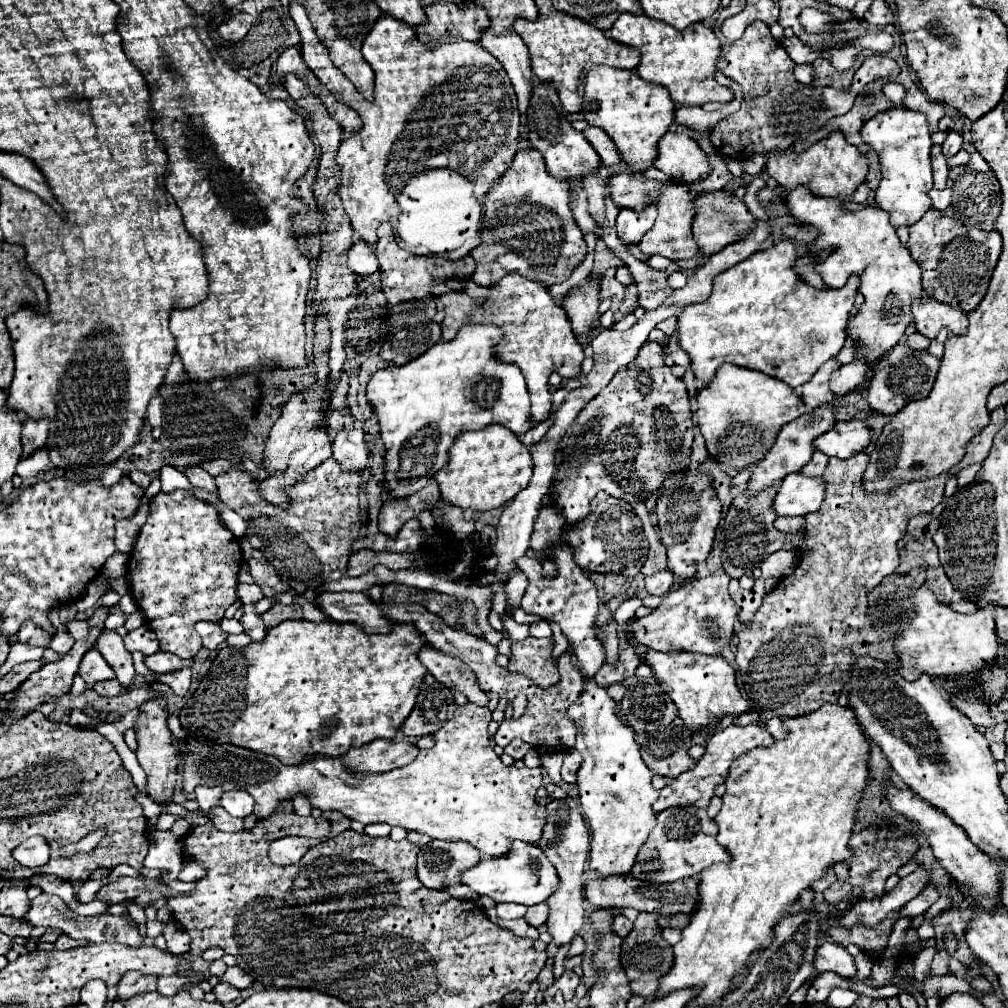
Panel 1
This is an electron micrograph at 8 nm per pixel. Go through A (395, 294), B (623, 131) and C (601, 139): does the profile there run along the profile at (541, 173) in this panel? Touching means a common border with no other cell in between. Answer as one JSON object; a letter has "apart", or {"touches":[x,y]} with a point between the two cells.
{"A":{"touches":[475,264]},"B":"apart","C":"apart"}

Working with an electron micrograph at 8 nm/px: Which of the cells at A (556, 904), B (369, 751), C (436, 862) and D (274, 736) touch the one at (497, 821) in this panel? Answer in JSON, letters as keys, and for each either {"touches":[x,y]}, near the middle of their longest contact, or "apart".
{"A":{"touches":[544,825]},"B":{"touches":[376,773]},"C":{"touches":[461,840]},"D":{"touches":[270,755]}}

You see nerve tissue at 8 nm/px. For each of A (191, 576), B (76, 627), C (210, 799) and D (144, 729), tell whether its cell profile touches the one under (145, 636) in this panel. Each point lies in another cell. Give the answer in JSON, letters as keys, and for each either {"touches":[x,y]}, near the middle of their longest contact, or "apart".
{"A":{"touches":[156,635]},"B":"apart","C":"apart","D":"apart"}

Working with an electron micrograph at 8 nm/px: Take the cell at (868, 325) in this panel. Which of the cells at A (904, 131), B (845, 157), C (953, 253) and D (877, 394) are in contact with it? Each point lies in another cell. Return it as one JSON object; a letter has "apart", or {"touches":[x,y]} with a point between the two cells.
{"A":{"touches":[887,213]},"B":{"touches":[815,194]},"C":{"touches":[918,266]},"D":{"touches":[884,356]}}

